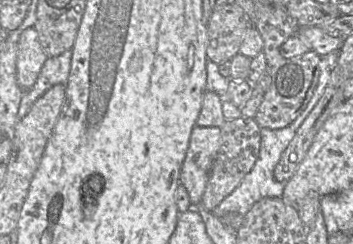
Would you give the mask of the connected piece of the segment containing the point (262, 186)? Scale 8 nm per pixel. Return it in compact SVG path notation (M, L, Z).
M321 57L319 62L320 76L314 94L305 110L291 124L281 129L260 128L261 145L255 165L243 178L239 186L213 210L212 213L215 216L227 218L232 215L238 215L242 218L256 202L265 198L282 198L285 183L279 182L274 178L274 169L283 152L294 138L298 128L323 96L330 79L331 69L332 67L327 64L326 58Z

